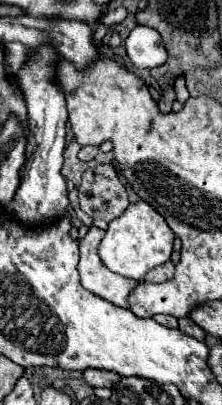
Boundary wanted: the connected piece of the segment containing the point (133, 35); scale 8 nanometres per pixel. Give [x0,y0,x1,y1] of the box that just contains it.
[125,25,167,69]

